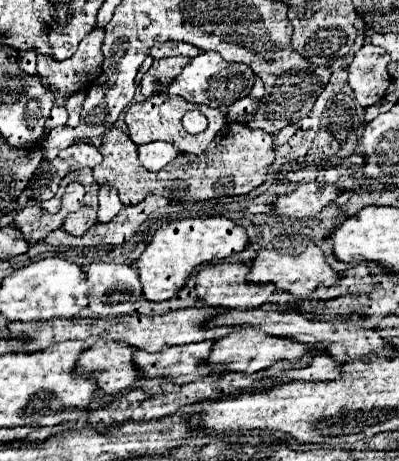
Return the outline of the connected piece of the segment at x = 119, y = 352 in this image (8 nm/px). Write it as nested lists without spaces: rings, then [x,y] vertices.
[[[98,339],[76,361],[76,373],[96,377],[96,387],[108,395],[126,391],[138,381],[138,371],[132,365],[134,347]]]

